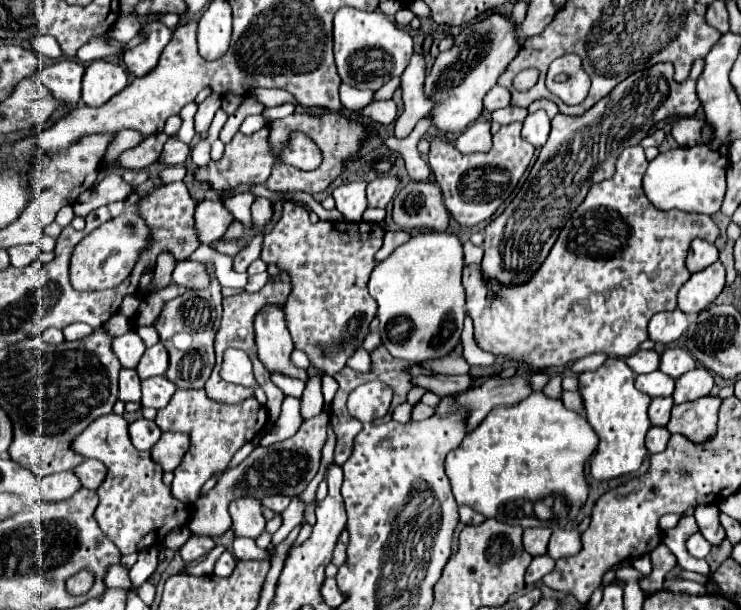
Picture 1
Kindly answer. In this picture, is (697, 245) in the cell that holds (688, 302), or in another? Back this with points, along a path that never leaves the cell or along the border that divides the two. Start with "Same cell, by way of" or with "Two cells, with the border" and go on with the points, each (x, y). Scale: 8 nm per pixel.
Two cells, with the border (691, 274), (702, 271), (702, 269), (706, 269), (706, 267), (719, 260)

